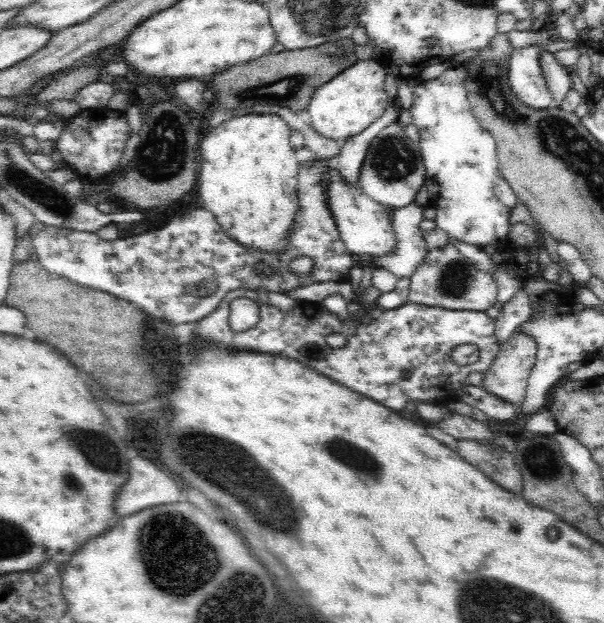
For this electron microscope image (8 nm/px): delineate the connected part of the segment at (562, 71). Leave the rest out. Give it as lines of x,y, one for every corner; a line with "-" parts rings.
549,51
541,53
539,61
543,70
543,77
546,81
549,93
552,95
552,105
561,108
561,103
565,96
573,88
573,80
571,80
570,69
561,65
555,54

